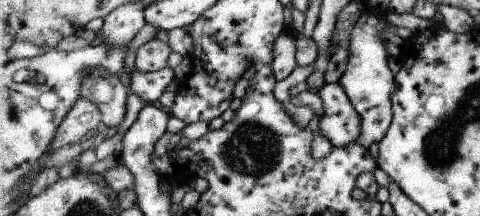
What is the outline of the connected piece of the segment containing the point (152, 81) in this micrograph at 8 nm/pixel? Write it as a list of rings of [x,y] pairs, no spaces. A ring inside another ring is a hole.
[[[135,66],[129,77],[132,93],[151,104],[156,104],[159,97],[176,79],[175,69],[168,66],[161,71],[149,73],[143,73]]]

